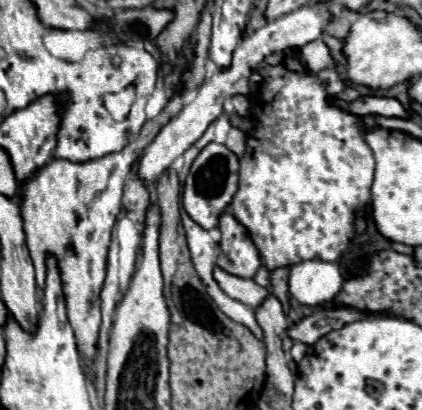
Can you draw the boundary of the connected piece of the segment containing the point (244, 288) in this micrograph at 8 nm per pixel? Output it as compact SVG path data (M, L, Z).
M214 266L214 280L222 288L222 292L226 292L230 298L242 300L242 304L252 306L252 308L262 304L262 300L270 294L268 288L258 286L252 278L242 280L240 276L230 276L228 272L222 272L222 268L218 266Z

